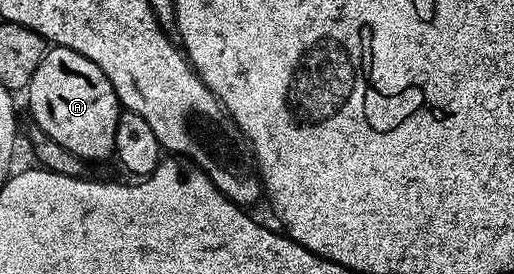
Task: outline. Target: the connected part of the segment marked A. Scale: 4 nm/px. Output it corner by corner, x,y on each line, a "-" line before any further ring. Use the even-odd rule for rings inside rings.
48,47
46,54
41,58
41,66
37,66
30,84
25,89
26,96
27,104
31,107
31,116
35,119
34,127
49,134
49,138
53,138
55,144
61,145
75,156
80,156
84,162
103,160
114,153
115,131
121,105
109,78
105,78
103,71
93,62
89,62
89,58
68,48

